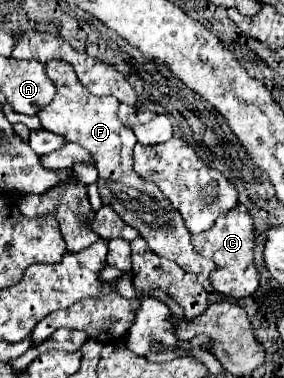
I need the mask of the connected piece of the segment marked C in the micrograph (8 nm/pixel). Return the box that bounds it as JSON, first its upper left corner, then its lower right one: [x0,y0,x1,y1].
[191,206,261,298]

